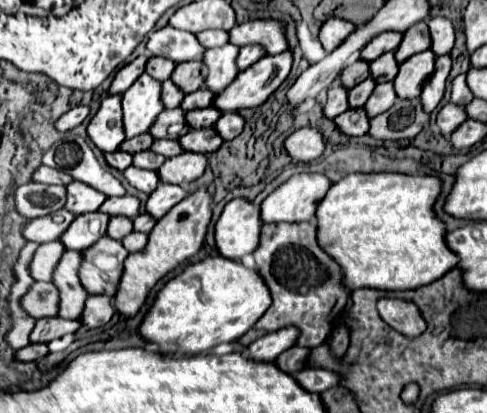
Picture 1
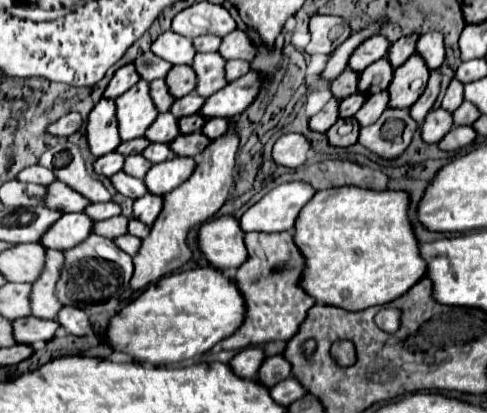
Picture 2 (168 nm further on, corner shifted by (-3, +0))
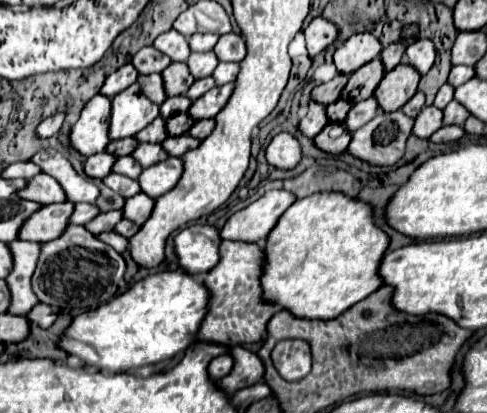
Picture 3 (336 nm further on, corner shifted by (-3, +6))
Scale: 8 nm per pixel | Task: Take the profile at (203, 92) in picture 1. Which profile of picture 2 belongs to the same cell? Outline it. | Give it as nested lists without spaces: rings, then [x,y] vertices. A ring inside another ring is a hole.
[[[188,94],[188,96],[182,96],[178,100],[174,100],[170,112],[176,116],[176,118],[184,118],[184,116],[192,116],[196,114],[204,104],[204,98],[200,98],[198,94]]]

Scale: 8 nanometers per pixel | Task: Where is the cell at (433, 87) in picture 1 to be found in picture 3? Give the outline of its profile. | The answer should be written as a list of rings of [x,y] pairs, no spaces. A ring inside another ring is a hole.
[[[416,92],[404,106],[402,106],[402,112],[410,118],[418,116],[418,112],[424,108],[424,94],[422,92]]]

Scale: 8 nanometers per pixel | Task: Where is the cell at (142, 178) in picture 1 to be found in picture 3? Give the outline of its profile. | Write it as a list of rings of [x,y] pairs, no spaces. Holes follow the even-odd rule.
[[[110,172],[104,178],[104,182],[106,182],[108,188],[112,188],[114,192],[118,192],[124,198],[130,198],[130,196],[134,196],[134,194],[140,192],[138,180],[130,180],[128,176],[122,176],[122,174],[116,174],[116,172]]]

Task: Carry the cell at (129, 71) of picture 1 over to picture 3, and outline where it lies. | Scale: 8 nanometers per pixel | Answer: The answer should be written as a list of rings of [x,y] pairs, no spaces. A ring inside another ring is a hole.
[[[124,64],[122,68],[118,68],[114,74],[110,74],[108,78],[106,78],[106,82],[104,82],[104,86],[102,86],[102,94],[104,96],[116,96],[118,92],[122,92],[124,88],[128,88],[130,84],[134,84],[136,82],[136,78],[138,78],[138,72],[136,72],[136,68],[132,66],[132,64]]]

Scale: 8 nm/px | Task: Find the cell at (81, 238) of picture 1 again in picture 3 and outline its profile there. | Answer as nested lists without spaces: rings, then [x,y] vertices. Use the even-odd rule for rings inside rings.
[[[70,202],[42,206],[34,216],[26,220],[26,224],[20,228],[18,238],[32,242],[50,242],[62,236],[62,230],[66,230],[72,212],[74,204]]]

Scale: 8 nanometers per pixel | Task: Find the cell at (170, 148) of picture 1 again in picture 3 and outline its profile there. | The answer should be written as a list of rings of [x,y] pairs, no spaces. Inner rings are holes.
[[[142,142],[138,144],[138,148],[134,150],[132,154],[144,168],[152,166],[152,164],[158,164],[162,160],[168,158],[168,152],[160,146],[160,144],[150,144],[150,142]]]

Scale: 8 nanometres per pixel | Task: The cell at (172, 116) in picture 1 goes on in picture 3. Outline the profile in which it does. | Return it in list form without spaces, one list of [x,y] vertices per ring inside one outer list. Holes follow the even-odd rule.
[[[162,116],[154,118],[154,122],[150,122],[136,134],[138,142],[162,142],[164,138],[168,138],[168,132],[166,132],[166,120]]]

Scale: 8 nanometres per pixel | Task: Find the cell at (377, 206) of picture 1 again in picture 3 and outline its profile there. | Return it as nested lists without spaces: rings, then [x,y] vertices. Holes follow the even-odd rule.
[[[342,192],[300,198],[282,214],[266,240],[264,296],[300,318],[336,318],[382,286],[378,264],[388,246],[390,236],[378,228],[368,202]]]

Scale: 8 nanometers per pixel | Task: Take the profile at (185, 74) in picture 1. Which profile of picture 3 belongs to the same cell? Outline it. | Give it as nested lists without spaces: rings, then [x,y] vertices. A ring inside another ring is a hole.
[[[172,62],[164,72],[164,88],[168,96],[180,96],[186,94],[192,86],[192,74],[184,62]]]

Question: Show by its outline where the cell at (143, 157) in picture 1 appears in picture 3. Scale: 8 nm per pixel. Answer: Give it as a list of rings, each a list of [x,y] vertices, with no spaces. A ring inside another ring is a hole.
[[[122,156],[122,158],[116,158],[116,164],[112,170],[118,174],[124,174],[128,178],[138,178],[142,172],[142,166],[132,156]]]

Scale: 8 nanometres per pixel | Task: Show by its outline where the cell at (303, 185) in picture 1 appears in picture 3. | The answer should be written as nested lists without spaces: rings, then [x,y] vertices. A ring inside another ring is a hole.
[[[268,190],[256,202],[244,210],[232,214],[222,228],[224,240],[244,240],[244,242],[264,242],[274,224],[280,220],[280,214],[290,208],[296,200],[292,192],[286,190]]]

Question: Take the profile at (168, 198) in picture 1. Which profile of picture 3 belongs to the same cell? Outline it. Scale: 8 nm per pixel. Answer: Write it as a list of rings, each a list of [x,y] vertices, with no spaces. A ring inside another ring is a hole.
[[[140,192],[126,200],[126,206],[122,208],[122,212],[134,224],[144,224],[150,218],[152,208],[154,208],[154,200],[150,196],[146,196],[144,192]]]

